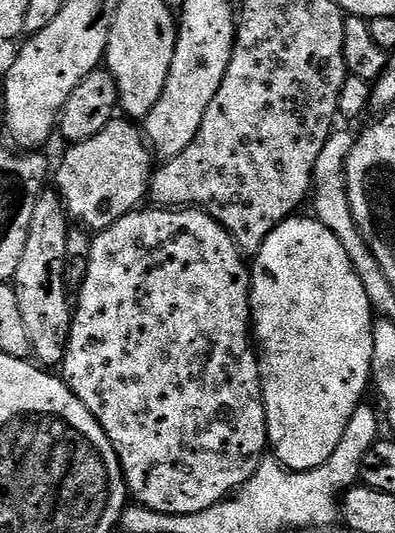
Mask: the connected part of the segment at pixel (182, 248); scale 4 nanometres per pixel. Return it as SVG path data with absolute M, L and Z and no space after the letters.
M160 207L144 208L126 214L118 219L118 223L99 230L92 237L86 279L78 290L80 302L77 300L74 305L68 349L64 352L62 379L74 391L74 395L82 399L86 411L98 419L102 431L106 431L106 439L110 439L120 460L129 498L135 504L150 507L150 511L158 511L162 515L194 515L214 507L245 485L250 475L258 471L269 448L264 392L260 386L260 359L250 336L252 275L249 262L236 245L236 240L203 209L172 207L165 211Z

